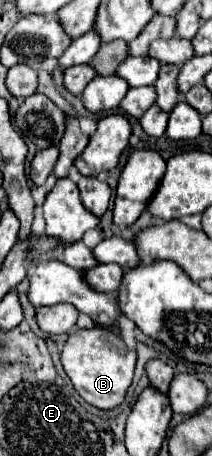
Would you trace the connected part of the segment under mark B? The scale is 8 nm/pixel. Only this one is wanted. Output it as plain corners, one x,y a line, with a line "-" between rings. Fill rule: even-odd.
94,326
90,330
78,330
68,336
62,348
62,366
70,376
76,392
92,406
102,410
116,408
124,396
128,386
132,384
132,374
136,366
136,350
128,348
118,334
110,328

